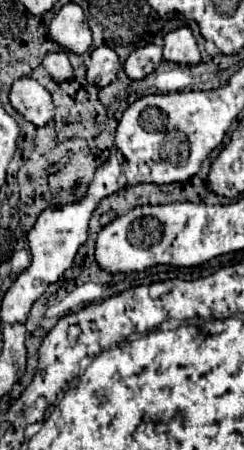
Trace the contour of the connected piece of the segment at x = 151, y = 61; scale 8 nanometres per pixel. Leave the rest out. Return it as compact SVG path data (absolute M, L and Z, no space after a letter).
M145 45L141 49L135 49L123 63L123 69L127 77L131 79L143 79L149 75L157 65L161 63L161 47L157 45Z

